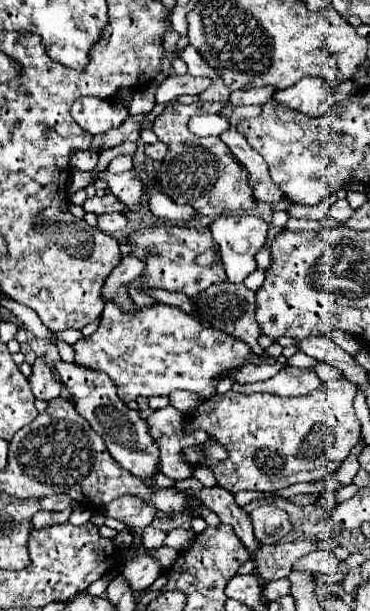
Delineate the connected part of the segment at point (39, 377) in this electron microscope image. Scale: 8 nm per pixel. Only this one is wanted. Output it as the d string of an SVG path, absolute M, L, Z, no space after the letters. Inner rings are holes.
M41 359L35 361L35 365L33 365L33 375L29 377L29 383L31 383L33 395L35 395L37 399L51 401L51 399L59 397L59 393L61 393L61 383L55 379L53 371L51 371Z

